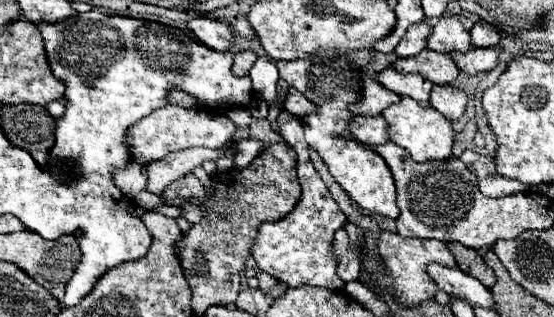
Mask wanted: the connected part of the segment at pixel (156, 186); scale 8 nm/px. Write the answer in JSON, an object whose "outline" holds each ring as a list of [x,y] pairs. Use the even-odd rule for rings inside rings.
{"outline":[[[189,148],[189,150],[179,150],[173,154],[167,154],[167,158],[161,158],[159,162],[151,162],[147,166],[147,174],[149,174],[147,190],[143,190],[143,194],[139,194],[135,198],[137,206],[141,206],[145,210],[161,206],[161,196],[157,196],[157,194],[163,194],[163,190],[171,182],[191,174],[191,170],[201,166],[205,160],[217,160],[221,154],[225,154],[225,150]]]}

